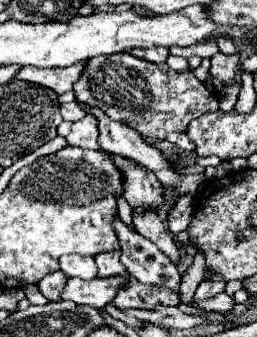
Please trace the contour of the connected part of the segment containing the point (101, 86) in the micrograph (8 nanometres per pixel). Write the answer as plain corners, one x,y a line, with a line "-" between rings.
129,53
89,59
73,91
79,103
99,107
113,121
121,121
139,131
145,143
163,141
169,133
185,131
193,119
219,109
217,95
209,93
191,71
173,71
167,63
155,65

